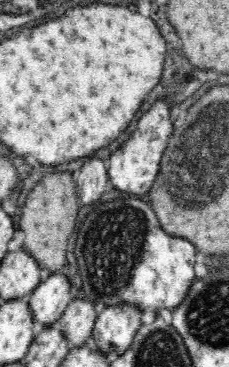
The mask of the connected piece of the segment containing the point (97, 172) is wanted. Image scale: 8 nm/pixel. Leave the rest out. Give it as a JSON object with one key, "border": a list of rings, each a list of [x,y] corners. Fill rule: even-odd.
{"border":[[[90,159],[88,163],[84,163],[84,167],[80,167],[80,171],[72,175],[80,206],[100,201],[100,197],[109,190],[107,169],[107,164],[104,165],[100,159]]]}

